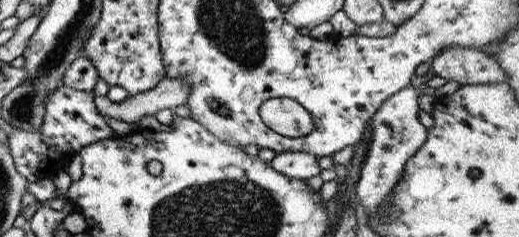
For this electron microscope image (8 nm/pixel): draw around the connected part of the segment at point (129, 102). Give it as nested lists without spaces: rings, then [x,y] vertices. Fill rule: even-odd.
[[[164,78],[156,87],[127,97],[121,103],[108,101],[105,96],[93,95],[93,104],[101,116],[135,124],[139,130],[137,122],[143,116],[154,116],[161,109],[183,106],[189,95],[189,84],[179,79]]]

